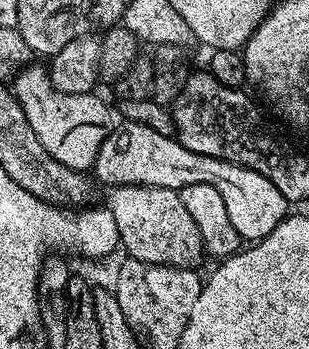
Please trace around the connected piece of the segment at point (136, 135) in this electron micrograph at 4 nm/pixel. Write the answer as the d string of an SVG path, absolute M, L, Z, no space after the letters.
M128 120L121 124L119 129L118 126L111 128L92 166L93 172L110 177L111 186L155 185L181 191L192 183L208 183L220 191L220 199L224 199L224 207L228 207L228 219L232 219L232 227L236 227L246 243L263 241L288 216L284 195L280 195L280 190L269 179L264 179L260 171L188 151L188 147L178 142L177 136L165 137L160 131L152 131L152 127Z

